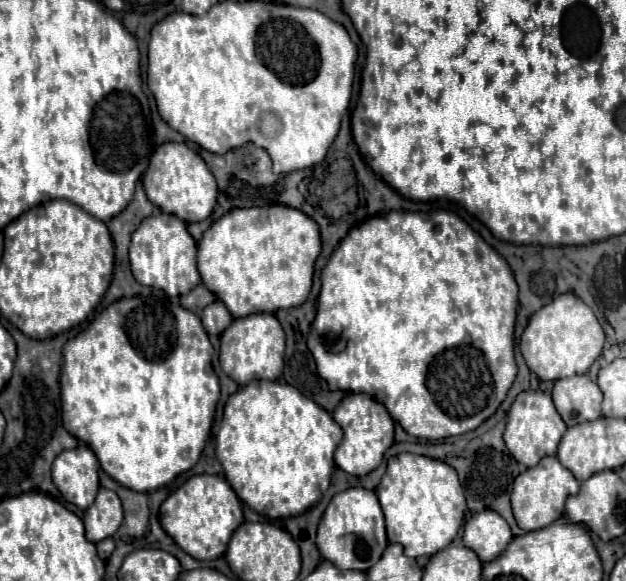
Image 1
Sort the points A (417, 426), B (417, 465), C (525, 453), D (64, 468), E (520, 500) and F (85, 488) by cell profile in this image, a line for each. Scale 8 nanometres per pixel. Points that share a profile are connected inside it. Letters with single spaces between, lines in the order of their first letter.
A
B
C
D F
E

